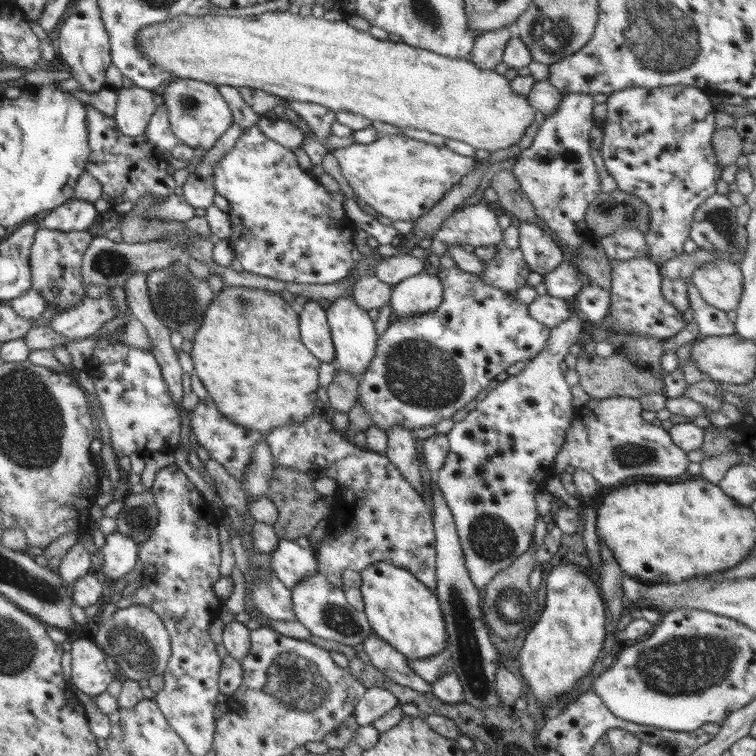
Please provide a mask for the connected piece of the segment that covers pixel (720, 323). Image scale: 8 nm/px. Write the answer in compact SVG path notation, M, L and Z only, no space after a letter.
M689 291L689 306L692 308L693 321L698 324L700 332L705 336L726 336L735 333L735 324L727 317L727 312L714 308L695 291Z

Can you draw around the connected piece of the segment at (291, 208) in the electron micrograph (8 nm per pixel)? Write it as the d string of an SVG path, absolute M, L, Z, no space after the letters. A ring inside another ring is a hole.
M257 125L251 128L246 128L242 132L242 136L238 138L234 148L228 152L220 162L212 167L213 185L215 194L224 196L229 202L229 218L231 221L232 233L229 237L229 242L234 248L234 256L239 260L243 266L243 270L251 272L258 276L265 276L266 278L281 280L287 283L304 283L304 284L330 284L337 283L348 276L349 272L355 267L355 264L362 258L363 254L354 245L355 228L351 221L347 219L345 213L345 195L343 191L333 193L324 189L323 185L318 183L317 179L311 174L305 174L297 169L296 158L293 152L268 139L262 131L258 129Z

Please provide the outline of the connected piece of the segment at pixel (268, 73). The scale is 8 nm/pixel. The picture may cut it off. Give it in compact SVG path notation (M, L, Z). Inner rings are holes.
M288 10L274 12L263 12L262 14L254 14L253 16L222 16L222 15L206 15L206 16L175 16L164 22L157 22L150 26L143 26L137 34L137 45L139 49L154 63L171 72L178 79L200 80L212 85L228 85L235 87L254 88L263 90L270 95L285 99L286 101L294 102L312 102L326 106L334 112L347 111L352 114L364 116L368 120L380 121L398 128L409 128L417 130L425 130L429 133L444 136L444 138L452 138L461 140L470 144L475 150L485 150L488 153L494 151L502 151L510 147L514 147L522 140L526 129L535 122L535 111L526 97L518 96L512 92L510 81L503 74L496 73L493 70L482 70L475 66L473 62L466 59L450 58L442 56L424 48L412 47L403 42L391 42L388 40L376 39L369 31L360 31L348 25L346 21L328 21L324 17L316 17L309 15L302 17L300 13L292 14Z

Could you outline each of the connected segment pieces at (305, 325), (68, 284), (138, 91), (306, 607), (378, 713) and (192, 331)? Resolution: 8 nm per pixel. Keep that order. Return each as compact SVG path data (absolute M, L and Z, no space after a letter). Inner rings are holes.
M309 299L299 313L299 331L304 346L322 362L334 362L335 348L327 314L320 302Z
M37 226L34 244L31 246L29 261L33 276L33 286L44 300L47 308L54 312L64 311L83 301L84 287L82 284L81 266L84 251L93 240L93 235L87 231L61 232L48 230Z
M131 83L117 90L118 102L113 118L122 134L134 138L144 135L150 118L154 115L152 94L152 91Z
M312 574L302 578L294 590L291 590L292 605L296 621L301 623L313 636L333 640L340 644L356 646L372 636L372 628L363 611L354 609L348 604L343 590L332 586L322 574Z
M368 688L356 704L352 719L358 726L373 725L386 713L396 709L400 704L397 698L385 688Z
M174 263L168 268L151 270L147 273L147 287L151 309L167 330L179 332L184 339L195 340L196 331L200 328L207 306L210 306L216 295L206 279L198 279L188 269L188 264Z

